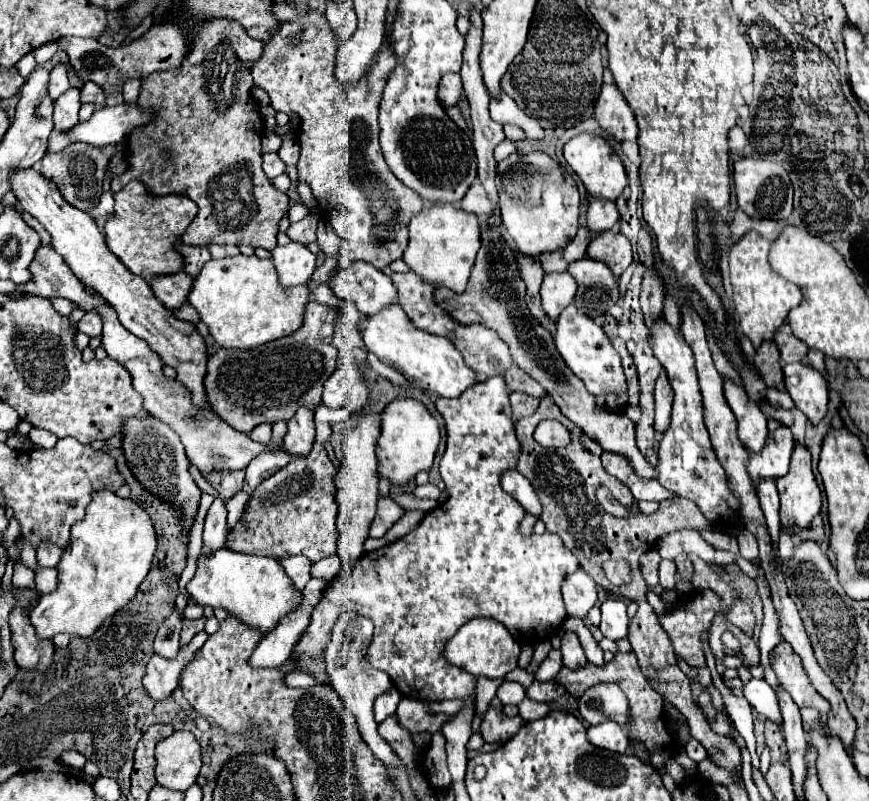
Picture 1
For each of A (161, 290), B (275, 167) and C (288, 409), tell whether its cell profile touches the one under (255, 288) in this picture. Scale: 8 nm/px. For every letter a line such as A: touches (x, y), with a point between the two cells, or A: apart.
A: touches (190, 290)
B: apart
C: touches (272, 340)

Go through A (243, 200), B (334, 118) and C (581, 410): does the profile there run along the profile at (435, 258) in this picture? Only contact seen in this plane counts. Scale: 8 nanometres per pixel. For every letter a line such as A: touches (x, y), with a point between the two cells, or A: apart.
A: apart
B: touches (408, 230)
C: touches (470, 272)

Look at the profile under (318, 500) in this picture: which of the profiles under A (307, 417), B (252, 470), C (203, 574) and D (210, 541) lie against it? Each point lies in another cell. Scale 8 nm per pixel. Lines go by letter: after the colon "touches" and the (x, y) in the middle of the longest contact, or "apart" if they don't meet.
A: touches (305, 455)
B: touches (272, 474)
C: touches (249, 553)
D: touches (228, 538)

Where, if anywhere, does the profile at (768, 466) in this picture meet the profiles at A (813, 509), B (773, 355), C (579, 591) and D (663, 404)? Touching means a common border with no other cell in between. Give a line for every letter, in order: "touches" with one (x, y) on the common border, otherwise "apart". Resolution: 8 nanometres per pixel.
A: touches (789, 463)
B: apart
C: apart
D: apart

